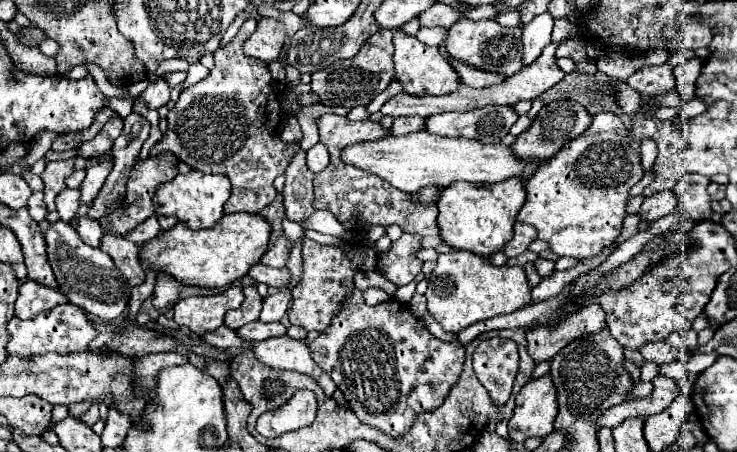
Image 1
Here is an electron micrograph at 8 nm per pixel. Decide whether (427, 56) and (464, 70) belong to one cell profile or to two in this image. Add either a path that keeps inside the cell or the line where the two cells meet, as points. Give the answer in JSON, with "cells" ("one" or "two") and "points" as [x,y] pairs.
{"cells":"two","points":[[439,47],[439,50],[441,50],[441,54],[450,62],[452,69],[454,69],[454,71],[456,71],[456,73],[459,75],[461,82]]}

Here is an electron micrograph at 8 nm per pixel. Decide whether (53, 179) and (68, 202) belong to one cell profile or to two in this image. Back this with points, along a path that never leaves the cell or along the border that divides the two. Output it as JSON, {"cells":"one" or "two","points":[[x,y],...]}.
{"cells":"two","points":[[56,215],[56,197],[58,196],[58,193],[66,189],[67,186]]}

